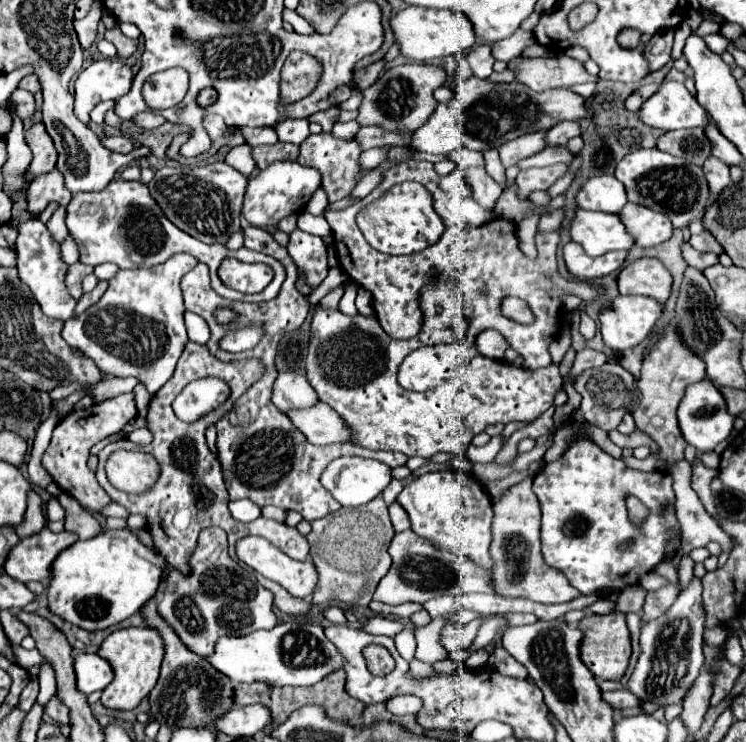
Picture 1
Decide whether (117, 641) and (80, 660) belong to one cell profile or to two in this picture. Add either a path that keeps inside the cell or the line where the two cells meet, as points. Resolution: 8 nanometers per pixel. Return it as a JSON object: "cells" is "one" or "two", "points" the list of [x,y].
{"cells":"two","points":[[98,653],[111,664],[114,671],[114,679],[102,690]]}

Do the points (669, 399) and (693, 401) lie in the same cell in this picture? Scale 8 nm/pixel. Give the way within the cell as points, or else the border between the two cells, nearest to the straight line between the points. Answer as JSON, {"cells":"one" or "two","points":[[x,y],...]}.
{"cells":"two","points":[[686,444],[683,434],[680,432],[677,411],[686,390],[692,384],[706,378]]}

